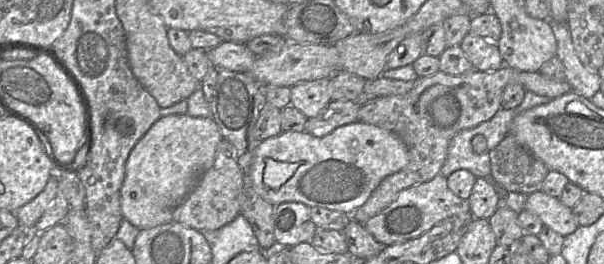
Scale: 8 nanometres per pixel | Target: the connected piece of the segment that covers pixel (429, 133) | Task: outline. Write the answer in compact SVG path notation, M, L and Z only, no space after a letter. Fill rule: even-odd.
M503 65L495 71L483 72L472 70L462 75L449 75L439 70L431 76L418 77L414 81L413 88L405 94L379 97L361 105L358 121L372 124L397 134L406 144L410 160L403 169L387 176L381 181L368 200L352 214L352 219L365 224L369 219L388 207L402 190L430 181L438 175L446 160L450 141L455 134L491 119L501 108L504 88L512 83L520 84L526 91L545 96L550 100L572 91L571 86L566 80L555 81L544 77L539 71L533 73L522 72Z

